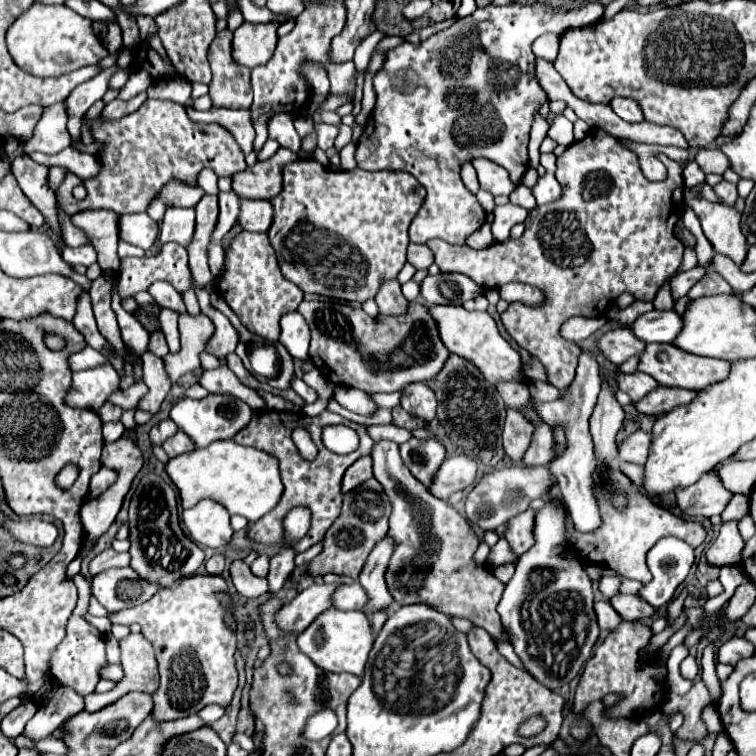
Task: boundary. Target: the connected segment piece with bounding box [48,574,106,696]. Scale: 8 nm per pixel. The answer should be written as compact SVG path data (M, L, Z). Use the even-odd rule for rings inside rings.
M76 574L74 578L74 584L78 586L78 606L74 610L74 616L70 618L70 624L68 624L68 630L66 630L66 638L58 644L58 648L52 652L50 656L50 676L60 684L60 686L70 686L74 688L78 694L86 696L90 692L94 692L94 686L98 684L100 680L100 668L106 664L106 656L104 656L104 636L100 630L96 630L94 626L90 626L84 616L88 612L88 602L90 602L90 596L92 596L92 588L90 588L90 582L82 576L82 574Z

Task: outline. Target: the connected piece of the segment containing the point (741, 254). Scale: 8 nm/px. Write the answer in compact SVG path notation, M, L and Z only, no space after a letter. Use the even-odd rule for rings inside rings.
M688 188L684 192L686 204L700 218L706 238L718 254L732 258L738 266L746 258L746 238L740 232L740 212L726 204L714 204L704 198L696 198Z

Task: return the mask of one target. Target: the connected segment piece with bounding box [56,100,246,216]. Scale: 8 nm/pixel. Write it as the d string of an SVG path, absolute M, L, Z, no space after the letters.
M146 100L136 112L122 120L94 120L94 140L104 142L104 150L98 154L102 172L86 180L88 190L84 200L76 200L72 190L80 184L76 174L68 174L62 186L56 190L58 204L66 214L82 210L114 210L118 214L146 212L156 192L172 178L196 186L196 176L202 168L212 168L218 176L234 176L246 168L244 154L238 148L234 136L218 124L198 124L186 116L184 106L170 100Z

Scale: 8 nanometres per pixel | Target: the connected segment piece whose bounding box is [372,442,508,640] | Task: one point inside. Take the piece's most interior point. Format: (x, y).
(432, 562)

